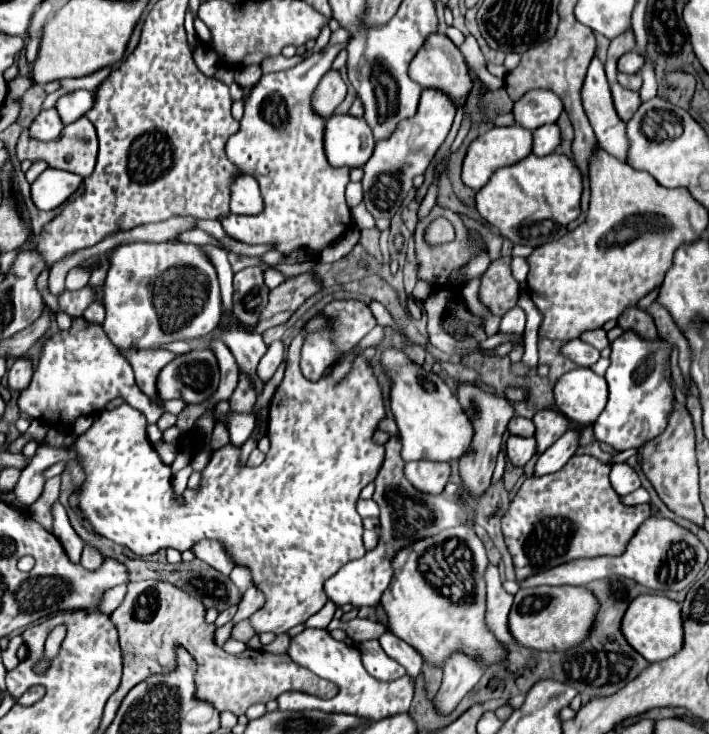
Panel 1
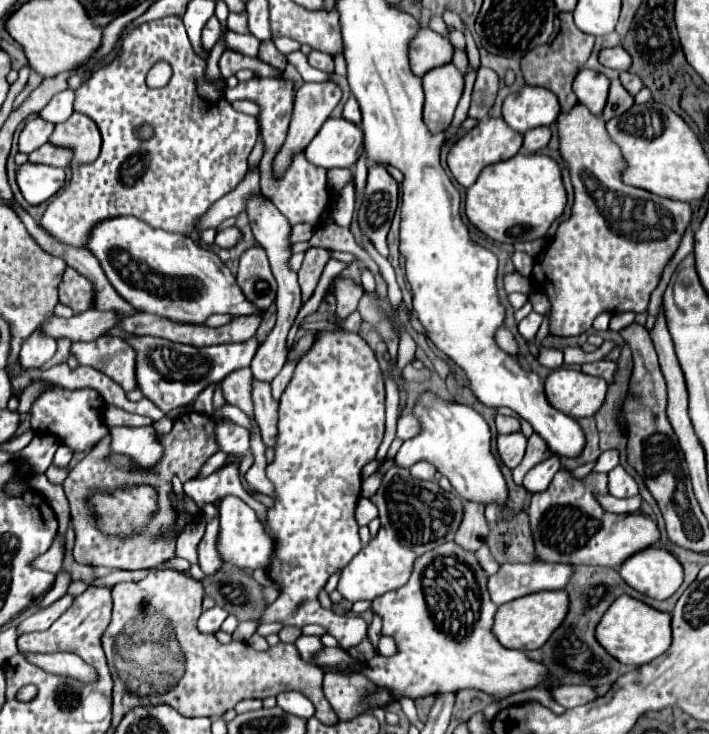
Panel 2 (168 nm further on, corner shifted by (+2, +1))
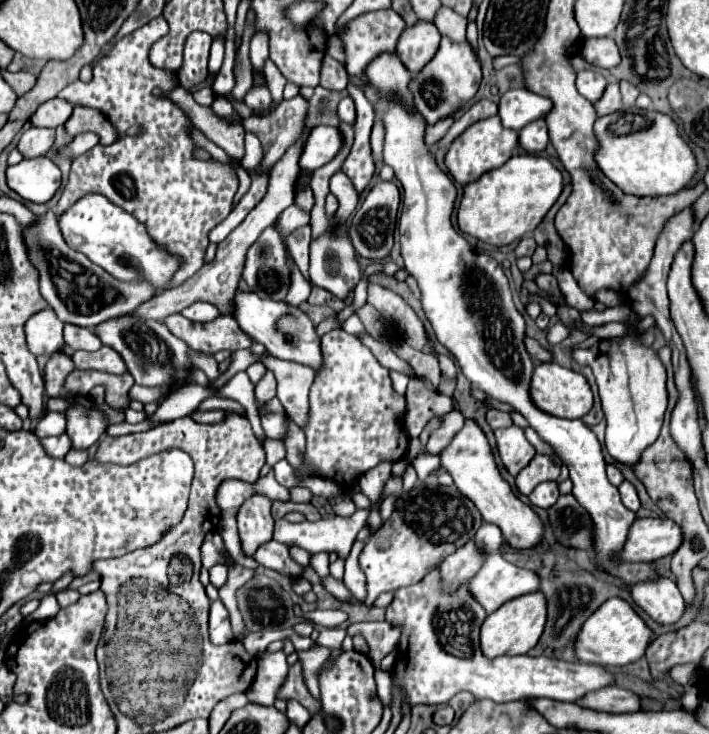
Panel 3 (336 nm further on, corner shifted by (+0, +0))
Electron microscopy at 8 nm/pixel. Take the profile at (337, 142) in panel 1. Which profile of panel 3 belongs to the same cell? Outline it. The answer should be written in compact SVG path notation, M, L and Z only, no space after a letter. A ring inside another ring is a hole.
M318 125L312 129L302 157L300 157L300 167L302 169L318 169L332 161L340 149L344 147L344 135L338 127L328 127L328 125Z

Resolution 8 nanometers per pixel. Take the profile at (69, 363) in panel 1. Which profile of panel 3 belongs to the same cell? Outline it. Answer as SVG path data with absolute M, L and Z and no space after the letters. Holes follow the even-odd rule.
M46 411L46 415L38 421L34 435L36 437L50 437L50 435L64 435L66 433L66 411Z

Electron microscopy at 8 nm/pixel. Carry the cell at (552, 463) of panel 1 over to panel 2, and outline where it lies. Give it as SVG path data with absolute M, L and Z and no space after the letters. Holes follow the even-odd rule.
M552 454L548 460L544 460L544 464L538 464L536 468L532 468L528 472L528 476L524 478L524 488L530 494L544 492L558 470L560 470L560 460L558 460L556 454Z

